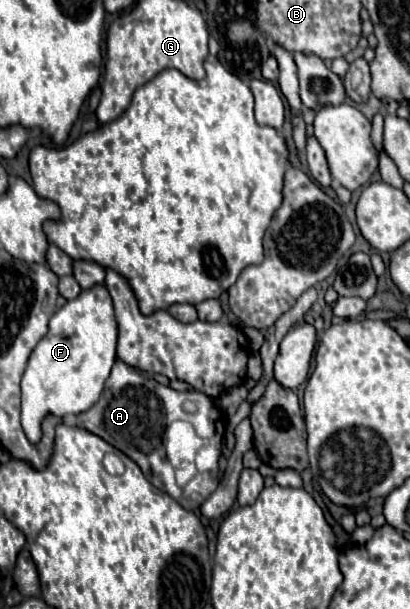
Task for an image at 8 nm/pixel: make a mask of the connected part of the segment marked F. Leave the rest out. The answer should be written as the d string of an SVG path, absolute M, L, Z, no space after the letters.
M105 286L83 290L51 316L49 332L33 348L21 380L21 426L31 444L41 440L41 424L49 414L57 418L81 414L101 398L105 380L115 364L115 344L117 322L113 300Z

